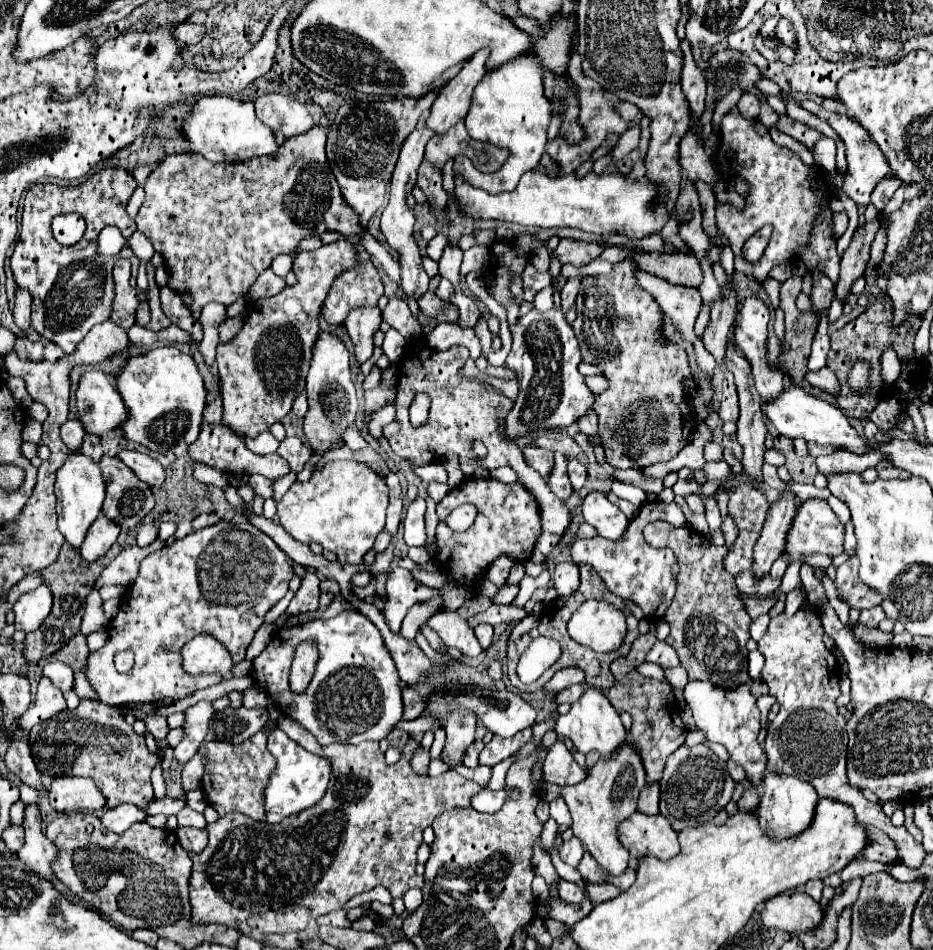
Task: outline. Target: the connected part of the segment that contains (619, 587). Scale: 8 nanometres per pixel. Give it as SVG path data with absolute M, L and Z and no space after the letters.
M660 500L646 502L640 508L640 514L630 522L624 540L612 542L604 540L602 536L590 538L590 540L576 540L572 546L572 560L574 564L590 564L600 574L604 584L610 592L632 600L636 606L642 608L644 616L648 620L660 620L664 612L668 610L668 604L672 602L672 596L676 592L676 556L670 548L652 548L646 544L642 536L642 528L648 522L654 520L666 520L672 526L686 526L686 518L682 514L682 508L676 502L664 504Z

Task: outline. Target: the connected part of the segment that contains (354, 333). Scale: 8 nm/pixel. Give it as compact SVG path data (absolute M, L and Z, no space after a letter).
M354 308L346 316L344 326L350 336L356 360L359 364L366 362L374 352L374 334L382 322L380 308Z

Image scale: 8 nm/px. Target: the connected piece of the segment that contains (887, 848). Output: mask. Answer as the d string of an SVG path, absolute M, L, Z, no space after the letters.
M866 826L866 830L870 832L870 846L864 850L864 858L866 860L876 860L882 864L898 864L900 856L898 856L898 848L896 844L878 828L874 826Z

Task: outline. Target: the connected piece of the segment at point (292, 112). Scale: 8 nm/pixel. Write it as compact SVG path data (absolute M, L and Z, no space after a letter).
M264 94L254 100L256 116L272 130L286 138L308 132L316 122L296 98L288 94Z

